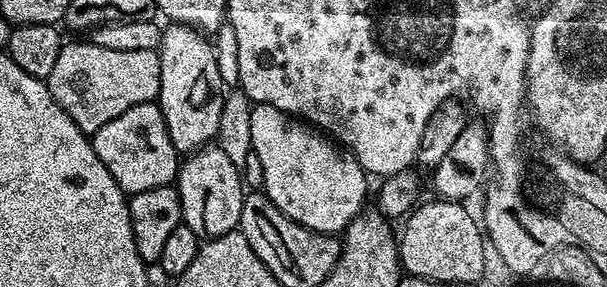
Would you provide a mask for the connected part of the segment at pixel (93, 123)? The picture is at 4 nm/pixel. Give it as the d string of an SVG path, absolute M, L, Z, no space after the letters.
M64 44L57 64L45 78L51 96L67 120L85 135L94 135L109 119L125 115L129 107L155 101L161 91L161 59L156 50L109 51L109 47Z

